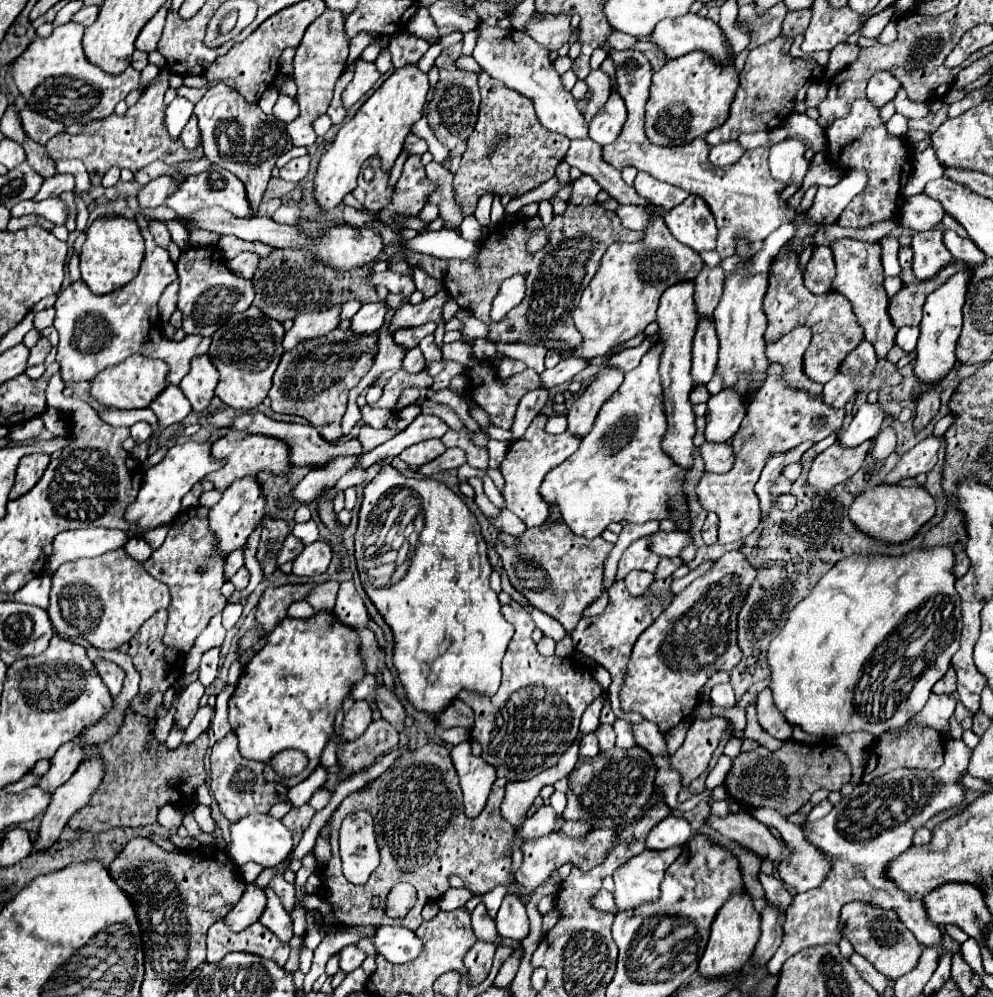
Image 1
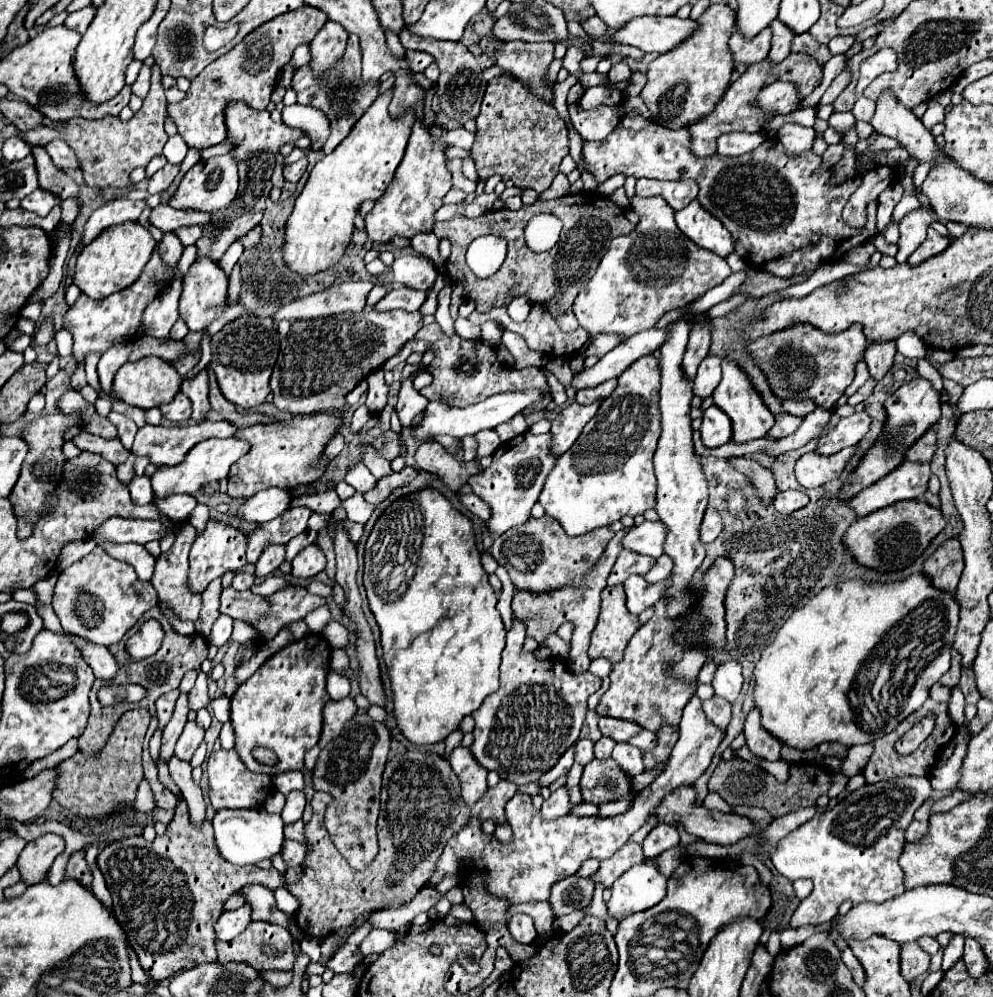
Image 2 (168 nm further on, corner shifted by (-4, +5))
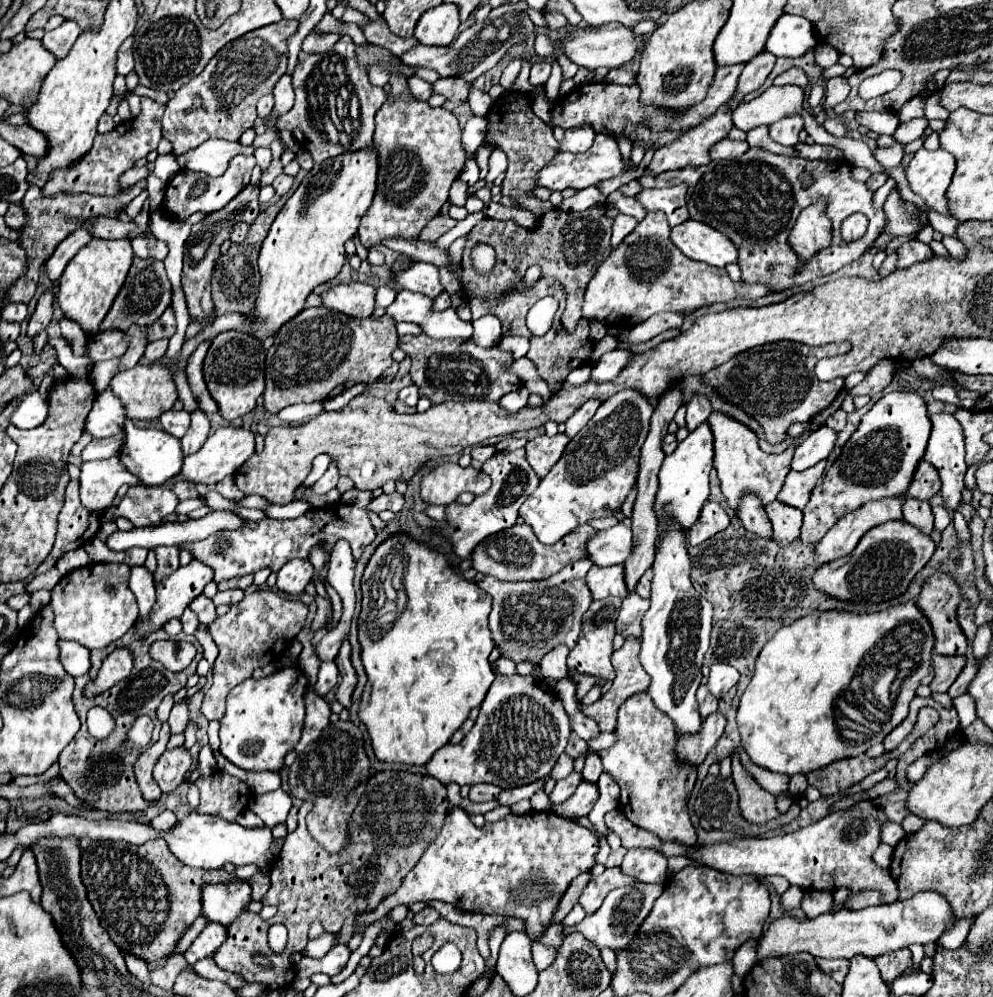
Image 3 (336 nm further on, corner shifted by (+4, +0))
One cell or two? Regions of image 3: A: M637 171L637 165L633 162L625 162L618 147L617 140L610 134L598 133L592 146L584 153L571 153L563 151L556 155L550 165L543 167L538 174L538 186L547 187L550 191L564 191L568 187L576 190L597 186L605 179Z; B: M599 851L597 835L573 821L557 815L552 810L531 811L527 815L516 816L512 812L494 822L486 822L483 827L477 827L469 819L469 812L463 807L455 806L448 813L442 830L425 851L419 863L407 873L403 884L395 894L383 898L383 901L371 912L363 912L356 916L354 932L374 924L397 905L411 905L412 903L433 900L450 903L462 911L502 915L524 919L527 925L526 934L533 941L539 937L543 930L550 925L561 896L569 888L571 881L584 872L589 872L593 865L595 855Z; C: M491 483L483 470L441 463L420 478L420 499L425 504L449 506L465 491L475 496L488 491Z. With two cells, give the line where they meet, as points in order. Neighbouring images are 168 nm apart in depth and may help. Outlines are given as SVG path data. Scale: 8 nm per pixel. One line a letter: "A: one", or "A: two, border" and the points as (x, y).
A: one
B: one
C: one

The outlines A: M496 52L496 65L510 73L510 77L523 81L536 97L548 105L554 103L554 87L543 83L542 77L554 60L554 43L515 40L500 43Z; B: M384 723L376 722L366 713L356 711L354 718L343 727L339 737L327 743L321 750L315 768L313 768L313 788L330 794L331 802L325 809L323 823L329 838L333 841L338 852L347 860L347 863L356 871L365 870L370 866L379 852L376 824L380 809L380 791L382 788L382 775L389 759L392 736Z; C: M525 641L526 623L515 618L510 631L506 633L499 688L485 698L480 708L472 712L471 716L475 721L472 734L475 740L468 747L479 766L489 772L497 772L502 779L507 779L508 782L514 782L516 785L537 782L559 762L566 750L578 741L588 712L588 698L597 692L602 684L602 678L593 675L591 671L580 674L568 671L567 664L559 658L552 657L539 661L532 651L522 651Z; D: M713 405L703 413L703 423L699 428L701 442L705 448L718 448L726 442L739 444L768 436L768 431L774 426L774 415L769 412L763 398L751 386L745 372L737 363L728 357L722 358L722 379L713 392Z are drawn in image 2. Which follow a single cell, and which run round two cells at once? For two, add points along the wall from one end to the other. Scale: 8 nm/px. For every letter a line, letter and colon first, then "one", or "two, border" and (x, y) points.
A: one
B: one
C: one
D: two, border (713, 405), (716, 405), (730, 420), (731, 440)

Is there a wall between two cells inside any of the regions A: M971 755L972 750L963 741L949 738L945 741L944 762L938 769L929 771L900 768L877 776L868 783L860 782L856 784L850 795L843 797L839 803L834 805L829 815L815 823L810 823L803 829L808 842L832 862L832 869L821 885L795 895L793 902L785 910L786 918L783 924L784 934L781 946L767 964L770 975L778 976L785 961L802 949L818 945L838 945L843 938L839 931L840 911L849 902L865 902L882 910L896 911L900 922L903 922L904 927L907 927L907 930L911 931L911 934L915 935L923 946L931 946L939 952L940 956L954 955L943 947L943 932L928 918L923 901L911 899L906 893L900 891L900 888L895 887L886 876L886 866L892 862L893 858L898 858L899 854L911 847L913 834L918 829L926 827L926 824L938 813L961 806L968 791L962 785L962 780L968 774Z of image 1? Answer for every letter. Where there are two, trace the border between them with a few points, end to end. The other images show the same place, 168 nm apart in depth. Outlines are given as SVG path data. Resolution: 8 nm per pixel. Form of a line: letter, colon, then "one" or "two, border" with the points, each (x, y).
A: one

